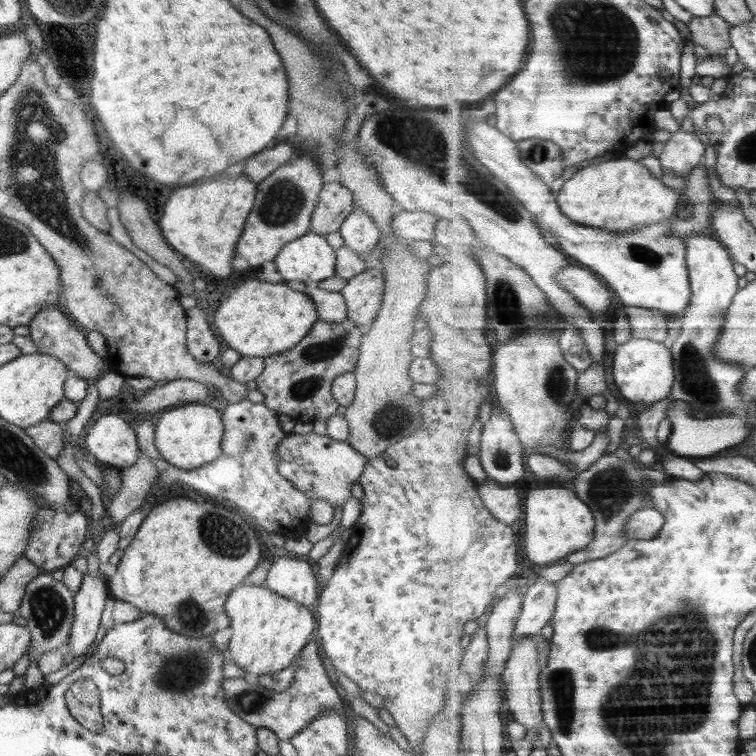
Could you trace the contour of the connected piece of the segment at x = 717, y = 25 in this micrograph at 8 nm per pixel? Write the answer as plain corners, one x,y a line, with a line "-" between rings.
717,13
712,16
696,16
688,24
692,32
693,42
708,50
711,57
728,54
731,44
731,30
734,25

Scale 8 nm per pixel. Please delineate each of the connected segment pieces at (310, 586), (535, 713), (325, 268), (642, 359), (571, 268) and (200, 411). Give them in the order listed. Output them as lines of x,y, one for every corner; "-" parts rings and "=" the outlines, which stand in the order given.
280,557
272,563
264,583
268,590
311,608
318,600
317,582
309,563
=
533,636
528,640
523,640
520,644
516,644
513,655
508,662
508,668
503,674
503,682
507,688
505,690
505,698
510,706
510,711
514,715
515,720
520,721
529,728
531,734
539,734
542,722
545,722
541,690
541,674
543,669
539,662
538,639
542,639
542,636
=
308,232
284,245
273,260
284,282
317,284
335,275
335,251
325,237
=
632,338
616,349
613,372
615,382
623,396
633,402
643,402
652,407
656,402
672,396
676,383
673,350
663,342
656,342
649,338
=
580,262
569,264
559,272
559,281
563,287
577,296
577,299
589,308
595,319
602,320
605,312
612,308
612,290
606,287
596,272
588,270
=
206,402
188,403
168,409
160,416
154,429
154,446
161,458
176,468
200,468
213,462
222,453
222,416
216,408
210,408

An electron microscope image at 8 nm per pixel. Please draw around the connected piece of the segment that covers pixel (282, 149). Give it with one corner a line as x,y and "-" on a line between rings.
280,139
276,146
262,150
254,158
248,158
243,173
252,182
259,183
281,164
292,160
295,156
292,144
283,142

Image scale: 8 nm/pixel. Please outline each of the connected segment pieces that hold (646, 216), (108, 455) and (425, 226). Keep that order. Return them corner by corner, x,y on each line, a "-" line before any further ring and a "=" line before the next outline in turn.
618,157
578,170
558,195
560,206
576,222
586,226
628,232
675,217
682,191
668,187
640,160
=
108,414
94,422
85,439
86,451
97,464
122,470
140,456
135,430
116,415
=
400,210
391,222
393,234
402,241
410,243
414,240
435,240
435,224
438,218
431,212

